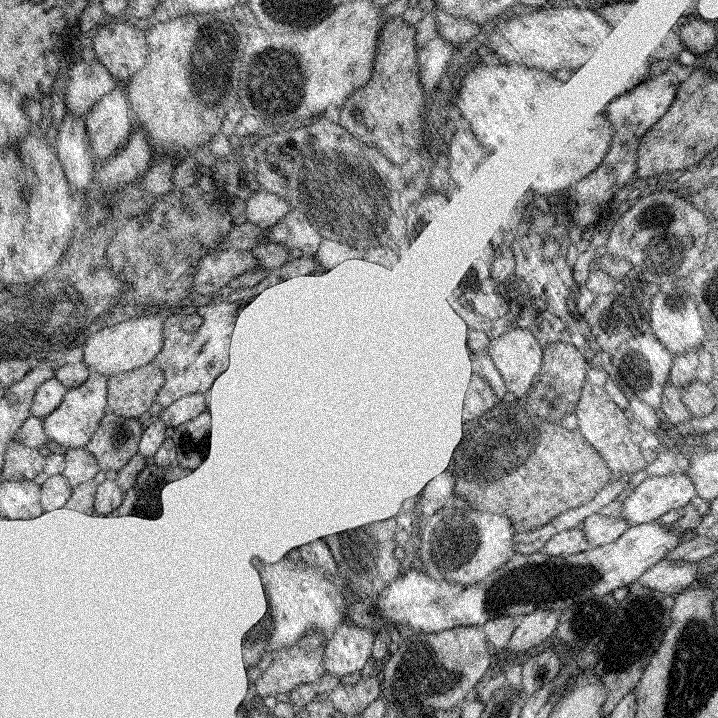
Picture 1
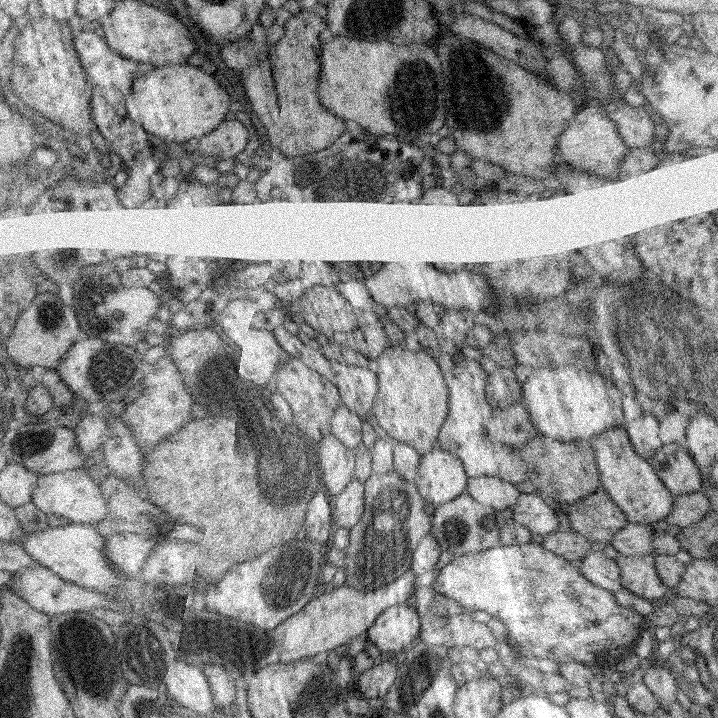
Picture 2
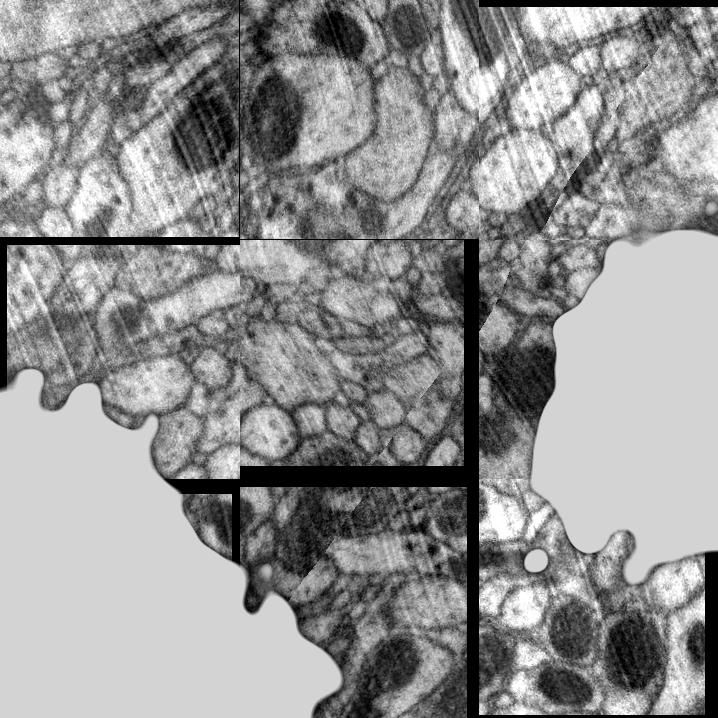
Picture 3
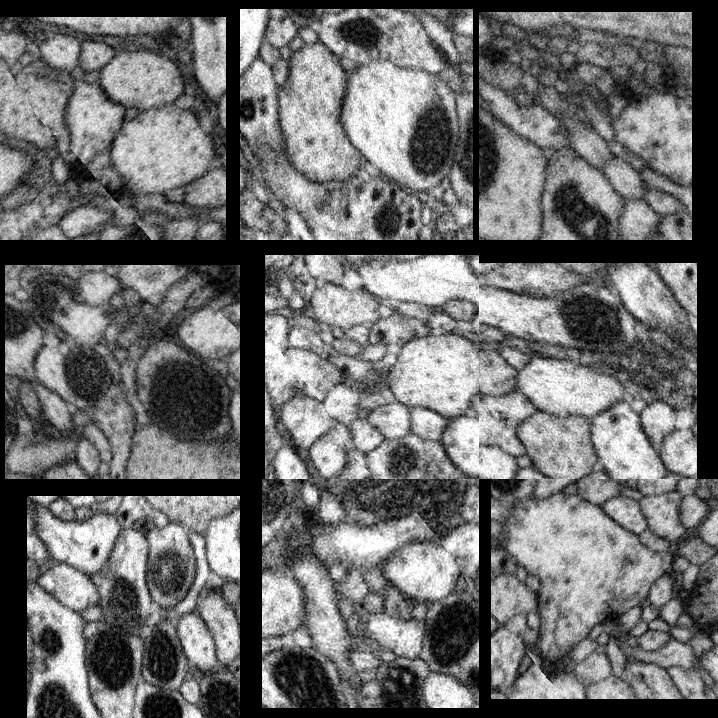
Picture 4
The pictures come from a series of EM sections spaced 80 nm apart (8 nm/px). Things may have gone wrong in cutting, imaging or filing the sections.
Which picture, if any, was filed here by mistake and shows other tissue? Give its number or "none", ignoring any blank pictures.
none

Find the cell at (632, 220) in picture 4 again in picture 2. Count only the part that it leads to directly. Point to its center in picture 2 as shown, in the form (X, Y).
(638, 163)

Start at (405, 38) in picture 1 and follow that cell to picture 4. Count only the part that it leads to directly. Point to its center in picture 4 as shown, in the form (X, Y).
(315, 143)

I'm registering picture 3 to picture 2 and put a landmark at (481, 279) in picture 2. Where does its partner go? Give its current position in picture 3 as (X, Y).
(206, 279)

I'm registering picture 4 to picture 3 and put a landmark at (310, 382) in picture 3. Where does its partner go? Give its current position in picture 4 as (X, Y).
(418, 389)

